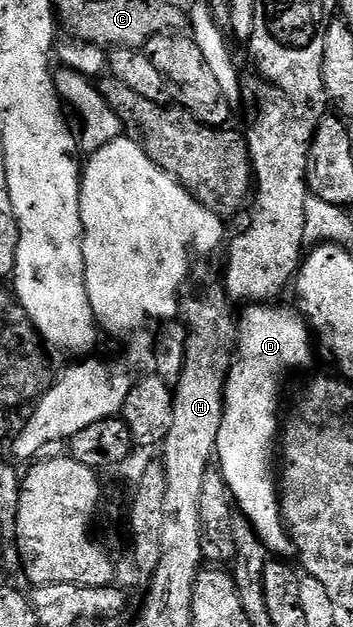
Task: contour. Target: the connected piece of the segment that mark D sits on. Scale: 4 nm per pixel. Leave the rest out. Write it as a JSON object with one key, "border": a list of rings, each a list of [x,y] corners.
{"border":[[[253,303],[246,309],[239,317],[237,352],[225,384],[225,410],[215,461],[240,516],[249,521],[268,552],[289,555],[285,553],[292,554],[295,546],[281,518],[279,477],[275,472],[275,450],[279,445],[277,400],[281,397],[281,380],[292,369],[305,369],[312,363],[315,341],[296,308],[284,309],[281,303]]]}

